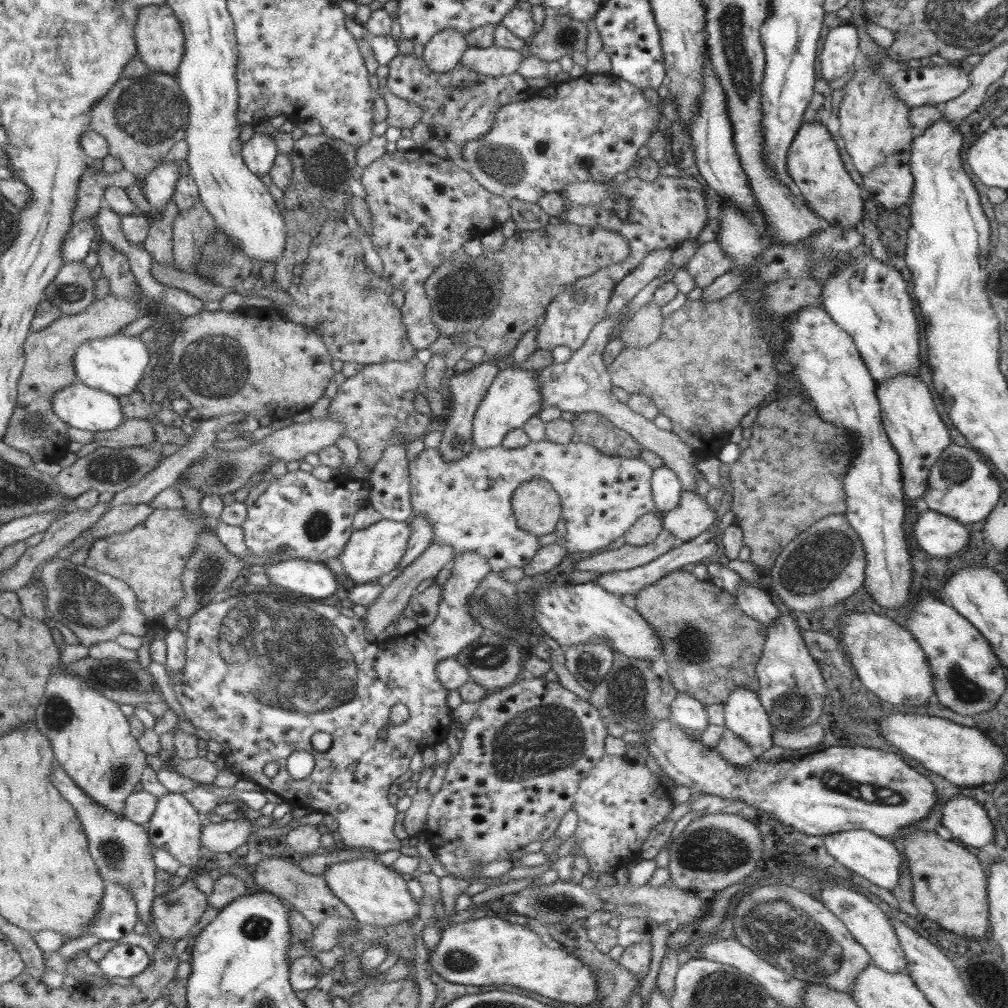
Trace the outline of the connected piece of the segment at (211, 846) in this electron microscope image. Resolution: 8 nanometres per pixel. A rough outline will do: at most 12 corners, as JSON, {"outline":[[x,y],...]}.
{"outline":[[244,817],[211,823],[200,846],[230,853],[247,844],[254,827]]}

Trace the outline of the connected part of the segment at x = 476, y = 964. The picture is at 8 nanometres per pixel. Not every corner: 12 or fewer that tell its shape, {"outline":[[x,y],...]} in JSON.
{"outline":[[494,916],[442,923],[434,972],[563,1004],[601,998],[590,968]]}

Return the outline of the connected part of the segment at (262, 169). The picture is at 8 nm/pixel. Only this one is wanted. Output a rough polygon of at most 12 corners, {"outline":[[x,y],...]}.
{"outline":[[254,133],[241,155],[248,168],[262,176],[278,151],[270,135]]}

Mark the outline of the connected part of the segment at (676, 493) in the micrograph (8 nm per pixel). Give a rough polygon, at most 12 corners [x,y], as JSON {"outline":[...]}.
{"outline":[[664,466],[654,469],[651,491],[656,511],[678,506],[683,488]]}

